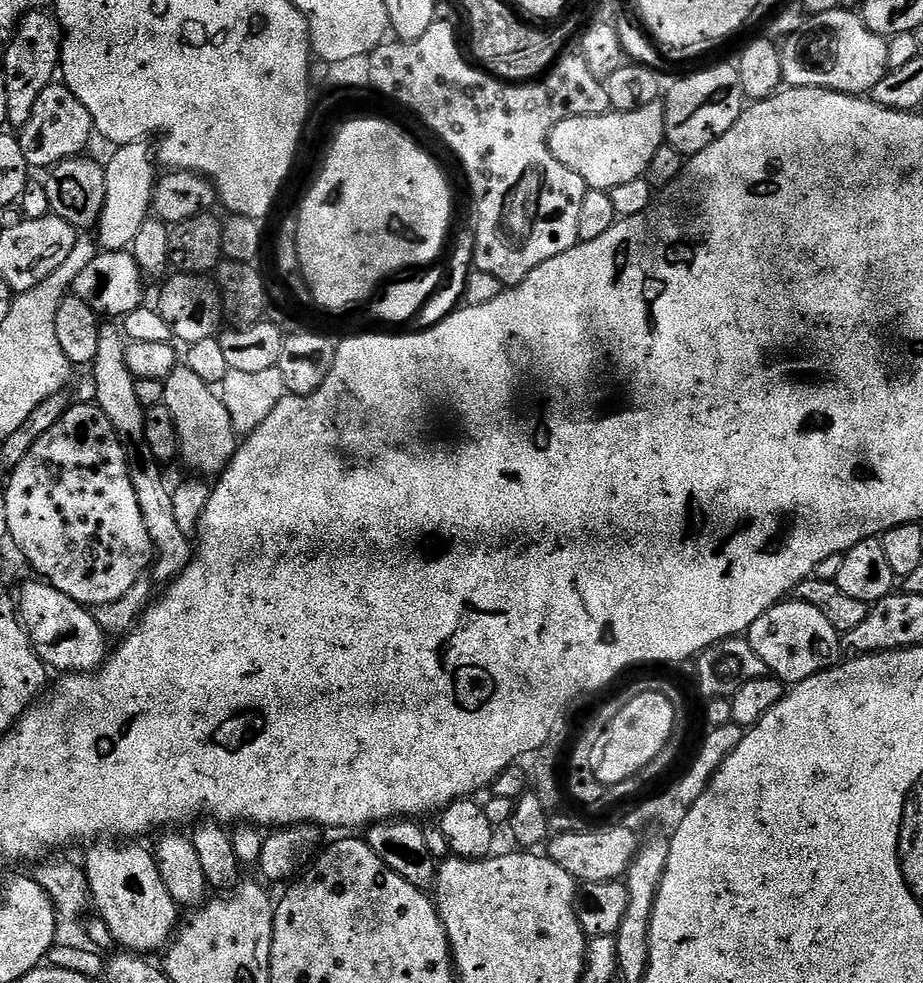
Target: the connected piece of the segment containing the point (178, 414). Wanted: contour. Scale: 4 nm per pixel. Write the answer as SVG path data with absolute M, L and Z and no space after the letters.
M177 366L163 381L163 407L170 410L178 430L179 459L184 460L189 473L204 478L219 477L238 447L238 433L230 422L230 414L226 414L226 406L220 401L213 385L202 382L202 378L198 378L198 374L187 366Z

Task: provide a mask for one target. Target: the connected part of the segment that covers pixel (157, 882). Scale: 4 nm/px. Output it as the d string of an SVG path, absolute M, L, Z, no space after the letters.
M96 842L87 849L88 857L82 867L88 876L88 890L95 911L105 920L110 934L121 949L137 954L152 954L165 947L173 939L178 924L178 905L170 898L170 890L162 886L162 874L156 869L156 857L151 851L139 848L136 842Z

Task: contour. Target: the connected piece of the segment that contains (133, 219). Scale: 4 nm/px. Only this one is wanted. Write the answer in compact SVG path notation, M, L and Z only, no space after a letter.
M144 142L122 144L104 164L106 174L106 202L96 227L96 240L103 251L125 251L132 245L142 224L150 218L152 195L156 189L158 172L152 169L148 148Z

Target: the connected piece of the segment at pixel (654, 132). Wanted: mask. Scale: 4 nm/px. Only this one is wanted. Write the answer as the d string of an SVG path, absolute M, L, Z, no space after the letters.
M660 102L633 112L609 110L601 116L567 116L548 134L548 145L554 158L558 158L562 166L574 170L574 174L584 179L589 188L603 192L621 182L644 176L650 166L650 158L654 158L658 146L665 142L664 106Z

